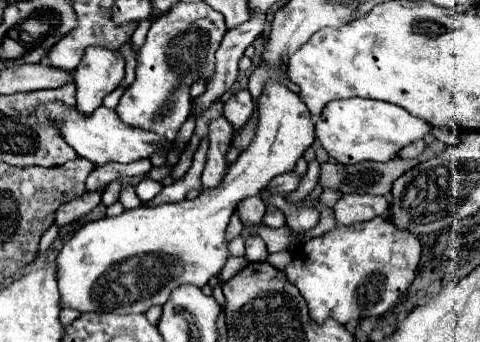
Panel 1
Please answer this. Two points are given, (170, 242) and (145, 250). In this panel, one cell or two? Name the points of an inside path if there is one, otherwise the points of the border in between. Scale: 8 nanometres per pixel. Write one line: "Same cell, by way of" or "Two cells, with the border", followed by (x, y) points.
Same cell, by way of (157, 244)

